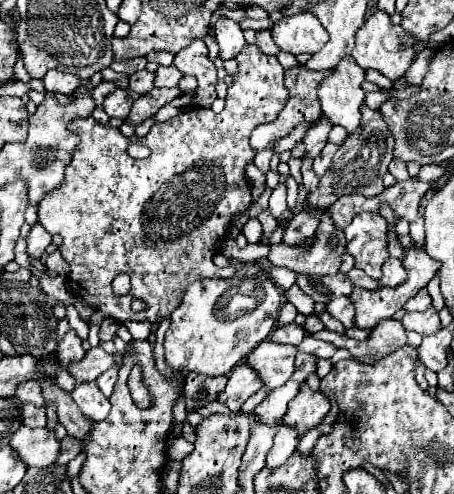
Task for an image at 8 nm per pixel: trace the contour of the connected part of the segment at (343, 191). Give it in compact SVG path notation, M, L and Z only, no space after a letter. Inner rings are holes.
M364 105L360 127L350 137L346 137L346 143L334 155L332 167L320 179L318 189L306 197L304 211L316 213L316 211L328 209L330 205L338 201L338 197L348 195L348 193L362 193L366 197L380 193L384 189L382 177L388 171L388 165L392 161L392 149L394 149L394 137L390 135L390 127L386 125L382 111L370 109L368 105Z

